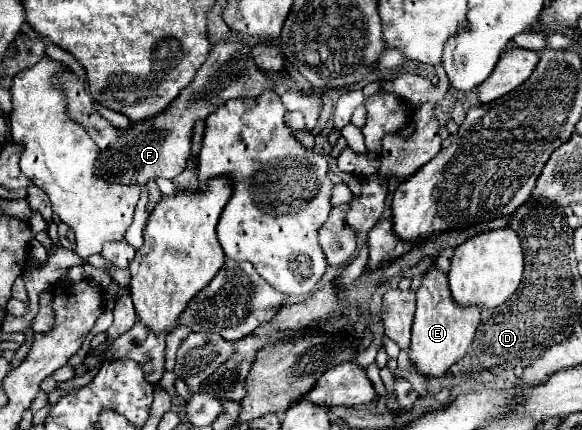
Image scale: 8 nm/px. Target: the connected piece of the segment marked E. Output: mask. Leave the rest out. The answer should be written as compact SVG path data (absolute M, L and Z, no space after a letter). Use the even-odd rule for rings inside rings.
M428 270L422 286L416 292L416 316L412 324L410 360L426 378L444 378L448 368L456 364L470 348L480 324L478 308L462 308L454 304L448 288L448 278L440 270Z

